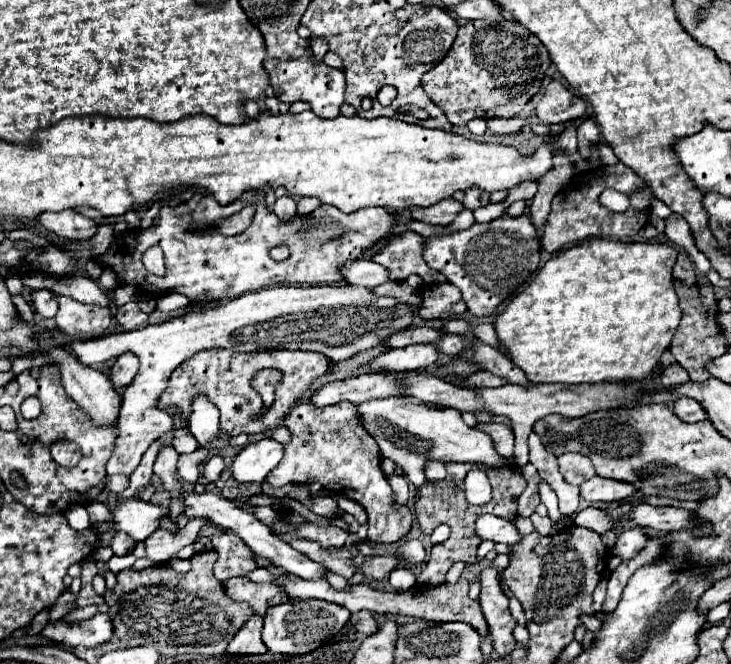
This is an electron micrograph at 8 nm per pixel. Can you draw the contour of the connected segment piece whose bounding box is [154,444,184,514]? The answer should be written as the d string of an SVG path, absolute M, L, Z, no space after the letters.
M162 446L156 462L154 462L154 474L164 482L166 492L172 496L170 498L170 514L184 514L182 504L178 500L178 494L182 492L178 474L176 474L176 462L178 462L178 452L174 450L174 446Z

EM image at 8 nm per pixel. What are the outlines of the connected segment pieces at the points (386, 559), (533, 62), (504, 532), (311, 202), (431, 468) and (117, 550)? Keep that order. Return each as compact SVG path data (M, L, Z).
M390 554L390 556L376 556L376 558L370 558L362 564L362 572L370 578L376 578L376 580L382 580L386 578L396 566L398 566L398 558L396 554Z
M502 20L474 26L468 22L460 26L446 58L422 76L422 88L456 126L466 126L472 118L514 118L540 92L550 64L546 46L522 24Z
M482 514L476 522L476 532L482 540L492 540L492 542L502 542L508 546L514 546L522 542L522 534L510 520L502 520L492 514Z
M298 198L296 204L298 204L298 214L304 214L304 216L312 214L320 206L316 198Z
M429 461L425 465L426 477L429 481L440 481L447 477L445 464L438 461Z
M116 532L116 538L114 538L114 542L112 542L112 552L114 552L116 556L126 556L126 554L134 552L136 544L138 544L138 542L132 540L128 534Z

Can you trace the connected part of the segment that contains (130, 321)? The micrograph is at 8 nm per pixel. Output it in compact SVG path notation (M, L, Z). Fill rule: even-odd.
M128 302L116 310L116 320L124 330L132 330L134 322L146 322L148 314L144 314L136 302Z

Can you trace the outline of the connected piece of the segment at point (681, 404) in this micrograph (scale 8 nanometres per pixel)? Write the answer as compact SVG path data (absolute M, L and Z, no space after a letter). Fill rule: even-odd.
M686 396L676 400L674 414L684 422L700 422L706 418L706 412L702 410L702 406L698 406L698 402L694 402L692 398L686 398Z

